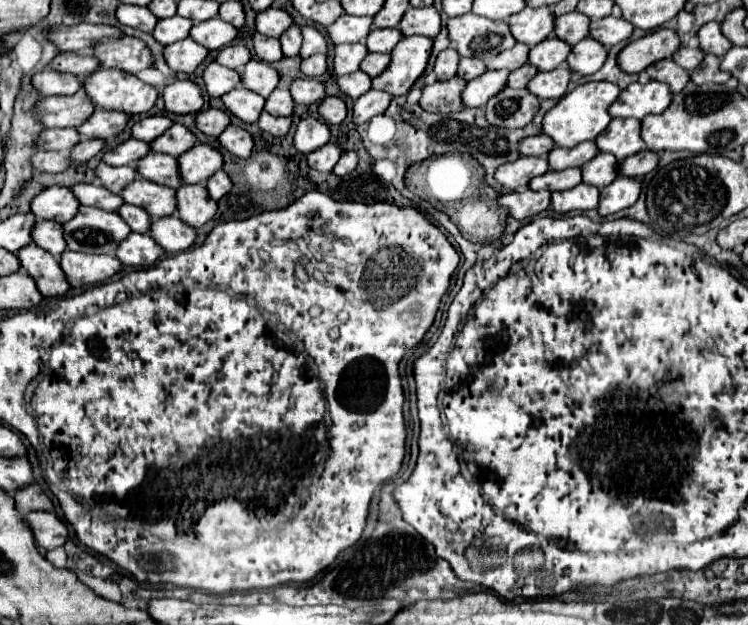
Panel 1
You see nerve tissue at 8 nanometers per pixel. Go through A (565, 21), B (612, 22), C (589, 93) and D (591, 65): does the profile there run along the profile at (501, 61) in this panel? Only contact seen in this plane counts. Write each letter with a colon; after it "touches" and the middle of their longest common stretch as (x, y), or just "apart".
A: apart
B: apart
C: apart
D: apart

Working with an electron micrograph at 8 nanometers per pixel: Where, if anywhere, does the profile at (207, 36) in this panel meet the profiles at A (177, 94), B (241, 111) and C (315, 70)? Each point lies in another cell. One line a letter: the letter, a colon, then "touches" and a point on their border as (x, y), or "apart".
A: apart
B: apart
C: apart

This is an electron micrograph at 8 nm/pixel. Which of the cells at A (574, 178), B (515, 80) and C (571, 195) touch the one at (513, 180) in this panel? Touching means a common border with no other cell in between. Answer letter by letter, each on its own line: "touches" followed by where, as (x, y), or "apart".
A: touches (537, 176)
B: apart
C: apart

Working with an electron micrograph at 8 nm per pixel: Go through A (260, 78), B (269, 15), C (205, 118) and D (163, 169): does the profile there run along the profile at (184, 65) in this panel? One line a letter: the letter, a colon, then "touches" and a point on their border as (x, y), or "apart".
A: apart
B: apart
C: apart
D: apart

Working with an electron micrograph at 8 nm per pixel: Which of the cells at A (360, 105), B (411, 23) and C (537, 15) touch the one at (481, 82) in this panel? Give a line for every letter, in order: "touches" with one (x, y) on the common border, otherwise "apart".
A: apart
B: apart
C: apart

